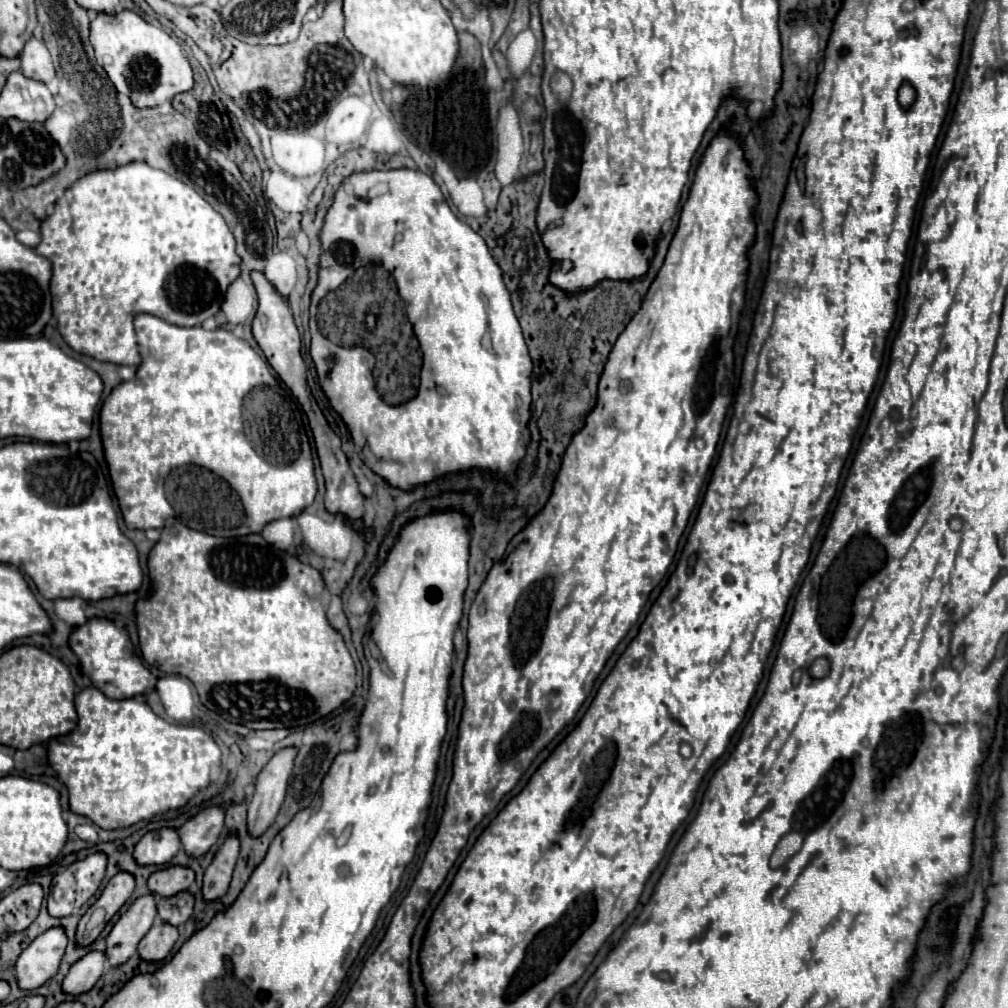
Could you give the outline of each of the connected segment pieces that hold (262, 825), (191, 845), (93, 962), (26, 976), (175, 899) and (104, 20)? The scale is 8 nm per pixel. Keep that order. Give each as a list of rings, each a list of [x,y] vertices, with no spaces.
[[[296,746],[280,748],[258,774],[256,790],[248,806],[248,830],[252,836],[260,836],[274,822],[286,794],[288,778],[292,774],[294,760],[298,756]]]
[[[210,806],[188,818],[180,828],[180,840],[190,856],[202,856],[218,840],[224,828],[224,806]]]
[[[90,950],[88,954],[84,954],[78,962],[70,966],[70,972],[66,974],[62,982],[64,992],[68,994],[88,992],[102,976],[104,966],[106,966],[106,954],[100,950]]]
[[[50,928],[40,934],[18,958],[16,976],[24,990],[34,990],[50,980],[60,966],[64,950],[68,946],[68,936],[64,928]]]
[[[188,890],[178,892],[176,896],[158,896],[158,914],[164,922],[170,922],[174,926],[184,924],[194,910],[194,894],[190,894]]]
[[[120,10],[116,14],[100,12],[90,22],[90,42],[96,52],[96,62],[106,70],[116,90],[126,94],[138,108],[160,106],[170,102],[174,94],[194,86],[192,68],[178,42],[132,10]]]

